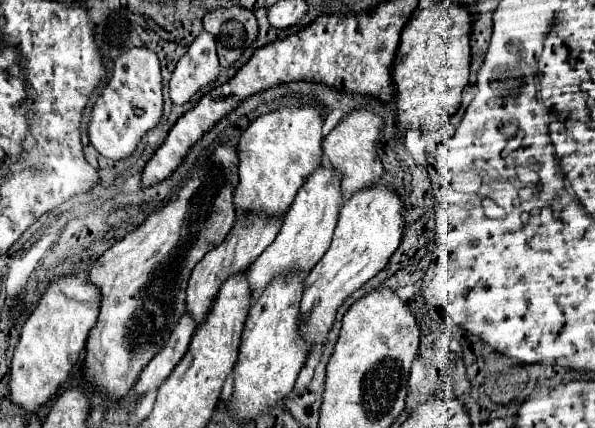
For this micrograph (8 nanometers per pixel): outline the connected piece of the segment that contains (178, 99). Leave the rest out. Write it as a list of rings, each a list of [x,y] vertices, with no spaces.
[[[200,32],[194,42],[188,46],[188,52],[178,60],[174,72],[172,72],[172,78],[170,78],[170,98],[174,104],[184,104],[188,102],[202,86],[210,84],[212,80],[216,80],[220,72],[220,64],[218,64],[218,56],[216,56],[216,42],[214,42],[214,36],[210,32]]]

